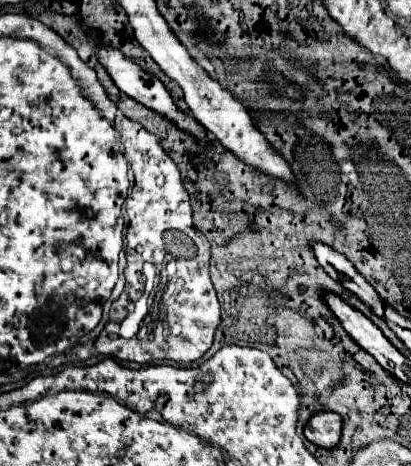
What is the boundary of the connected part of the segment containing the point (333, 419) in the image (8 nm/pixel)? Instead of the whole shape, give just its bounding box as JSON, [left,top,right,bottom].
[304,412,342,448]

